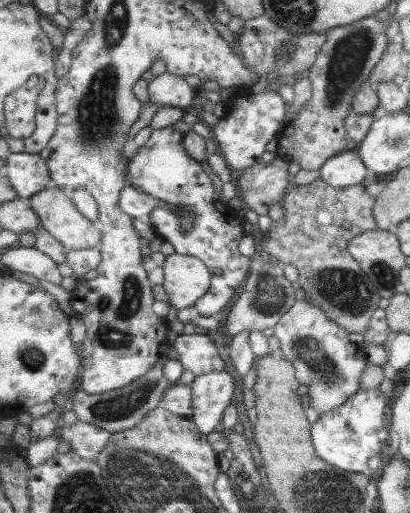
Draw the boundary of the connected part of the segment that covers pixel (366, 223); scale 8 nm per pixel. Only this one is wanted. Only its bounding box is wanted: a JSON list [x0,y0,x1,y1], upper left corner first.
[258,178,381,334]

